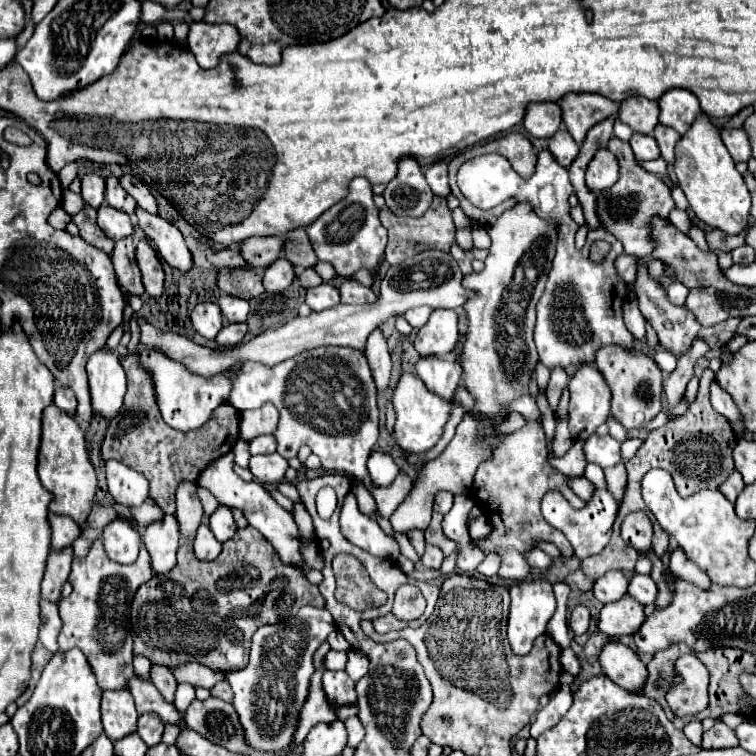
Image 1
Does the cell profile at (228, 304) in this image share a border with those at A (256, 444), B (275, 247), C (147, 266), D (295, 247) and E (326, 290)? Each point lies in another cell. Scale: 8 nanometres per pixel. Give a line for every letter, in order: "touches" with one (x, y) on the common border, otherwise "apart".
A: apart
B: apart
C: apart
D: apart
E: apart

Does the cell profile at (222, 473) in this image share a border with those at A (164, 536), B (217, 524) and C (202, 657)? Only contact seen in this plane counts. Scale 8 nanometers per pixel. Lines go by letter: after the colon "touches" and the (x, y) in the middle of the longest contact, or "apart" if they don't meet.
A: apart
B: touches (225, 506)
C: touches (271, 544)

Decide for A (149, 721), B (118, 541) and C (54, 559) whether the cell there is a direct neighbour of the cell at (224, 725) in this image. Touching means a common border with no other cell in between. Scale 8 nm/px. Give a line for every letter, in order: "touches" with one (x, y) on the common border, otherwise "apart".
A: apart
B: apart
C: apart

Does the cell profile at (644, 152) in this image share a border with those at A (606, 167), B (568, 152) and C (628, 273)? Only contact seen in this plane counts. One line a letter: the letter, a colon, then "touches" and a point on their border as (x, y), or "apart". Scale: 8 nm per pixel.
A: apart
B: apart
C: apart

